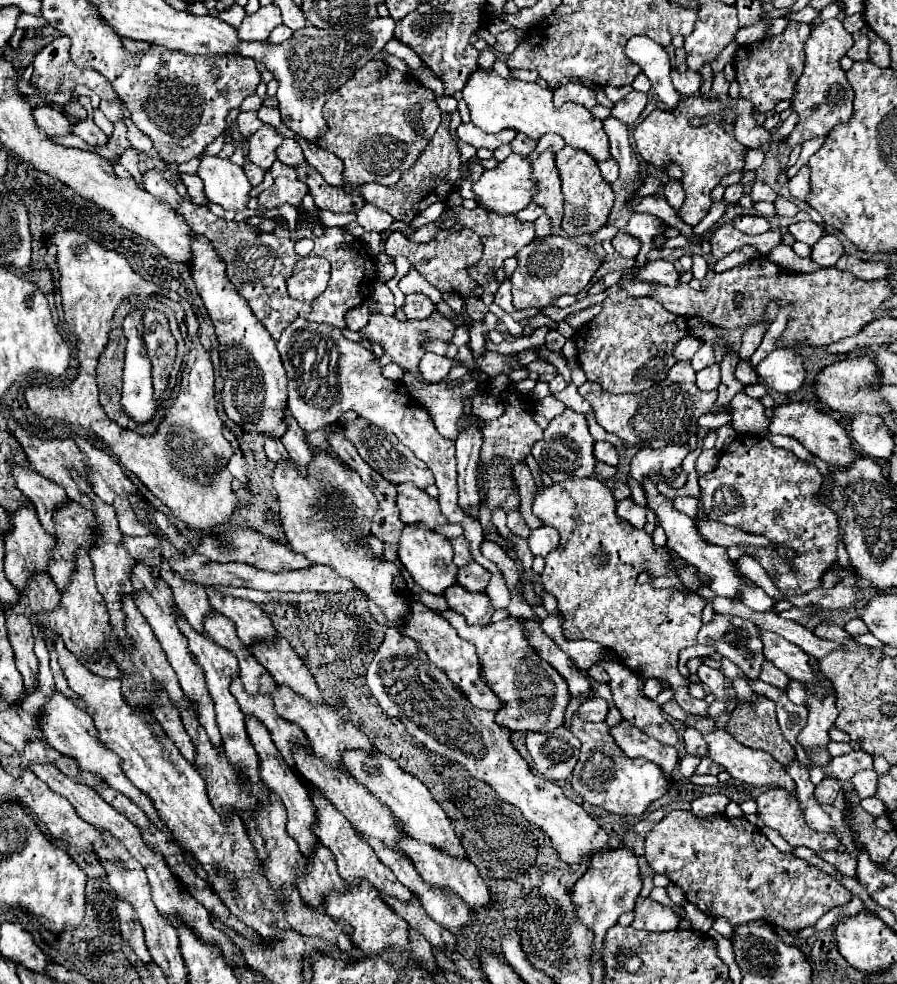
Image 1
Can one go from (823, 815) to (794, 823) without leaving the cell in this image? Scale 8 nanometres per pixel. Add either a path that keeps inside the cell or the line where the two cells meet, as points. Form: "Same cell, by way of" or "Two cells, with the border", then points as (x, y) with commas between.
Two cells, with the border (796, 797), (806, 824), (809, 824), (810, 828), (818, 832), (836, 835), (836, 838), (841, 843)

